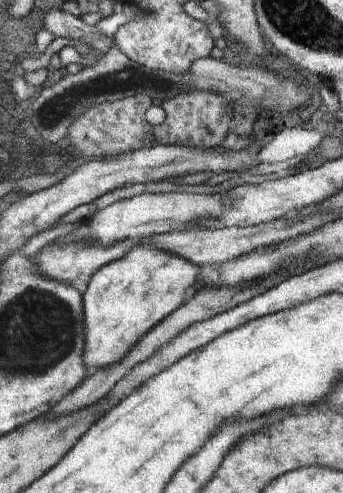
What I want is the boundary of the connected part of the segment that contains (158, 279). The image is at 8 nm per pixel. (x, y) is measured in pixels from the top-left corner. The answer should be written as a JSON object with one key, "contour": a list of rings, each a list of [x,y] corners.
{"contour":[[[150,244],[134,246],[124,256],[98,268],[84,292],[85,354],[90,371],[116,365],[142,337],[184,302],[186,289],[198,282],[200,267],[178,254]]]}

